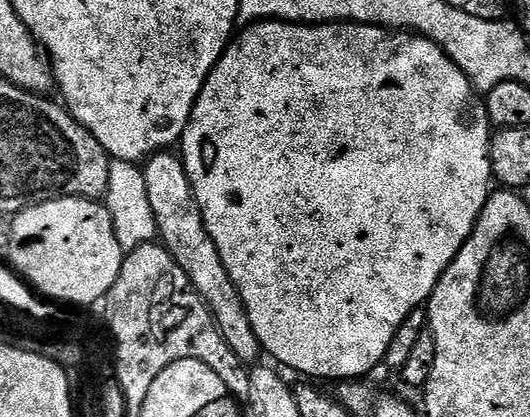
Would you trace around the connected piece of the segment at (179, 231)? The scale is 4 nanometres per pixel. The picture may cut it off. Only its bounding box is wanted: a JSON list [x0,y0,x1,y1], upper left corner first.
[142,152,261,364]

